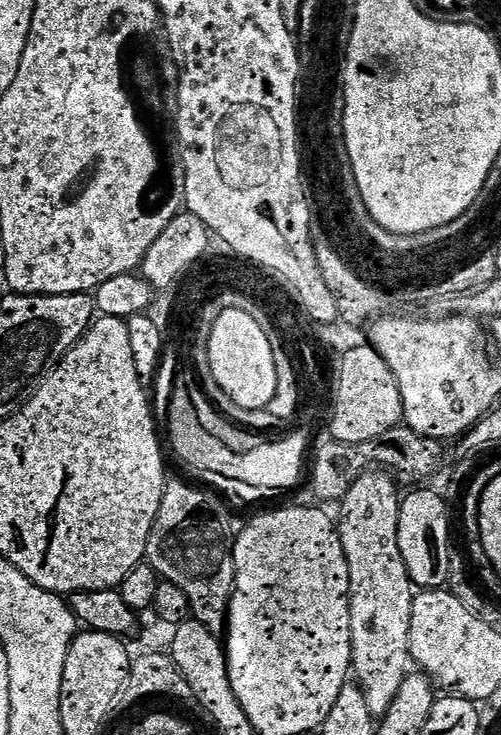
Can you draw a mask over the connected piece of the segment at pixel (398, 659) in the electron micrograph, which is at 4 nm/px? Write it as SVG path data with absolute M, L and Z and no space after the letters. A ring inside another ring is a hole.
M366 470L363 475L358 477L354 482L354 486L350 486L350 490L344 495L340 508L340 520L338 516L338 531L340 534L340 541L342 542L342 550L346 554L346 562L350 570L350 590L348 591L348 598L351 600L350 606L350 630L352 631L352 666L351 671L354 673L355 679L358 681L358 686L364 692L367 705L370 706L373 717L383 718L388 713L388 708L391 707L396 695L398 694L402 682L410 675L410 653L408 651L408 639L410 638L410 622L412 621L412 602L414 599L414 585L410 574L406 570L406 562L402 558L402 550L398 546L398 518L400 517L400 502L402 499L402 492L396 489L397 481L393 479L387 471L384 470Z

